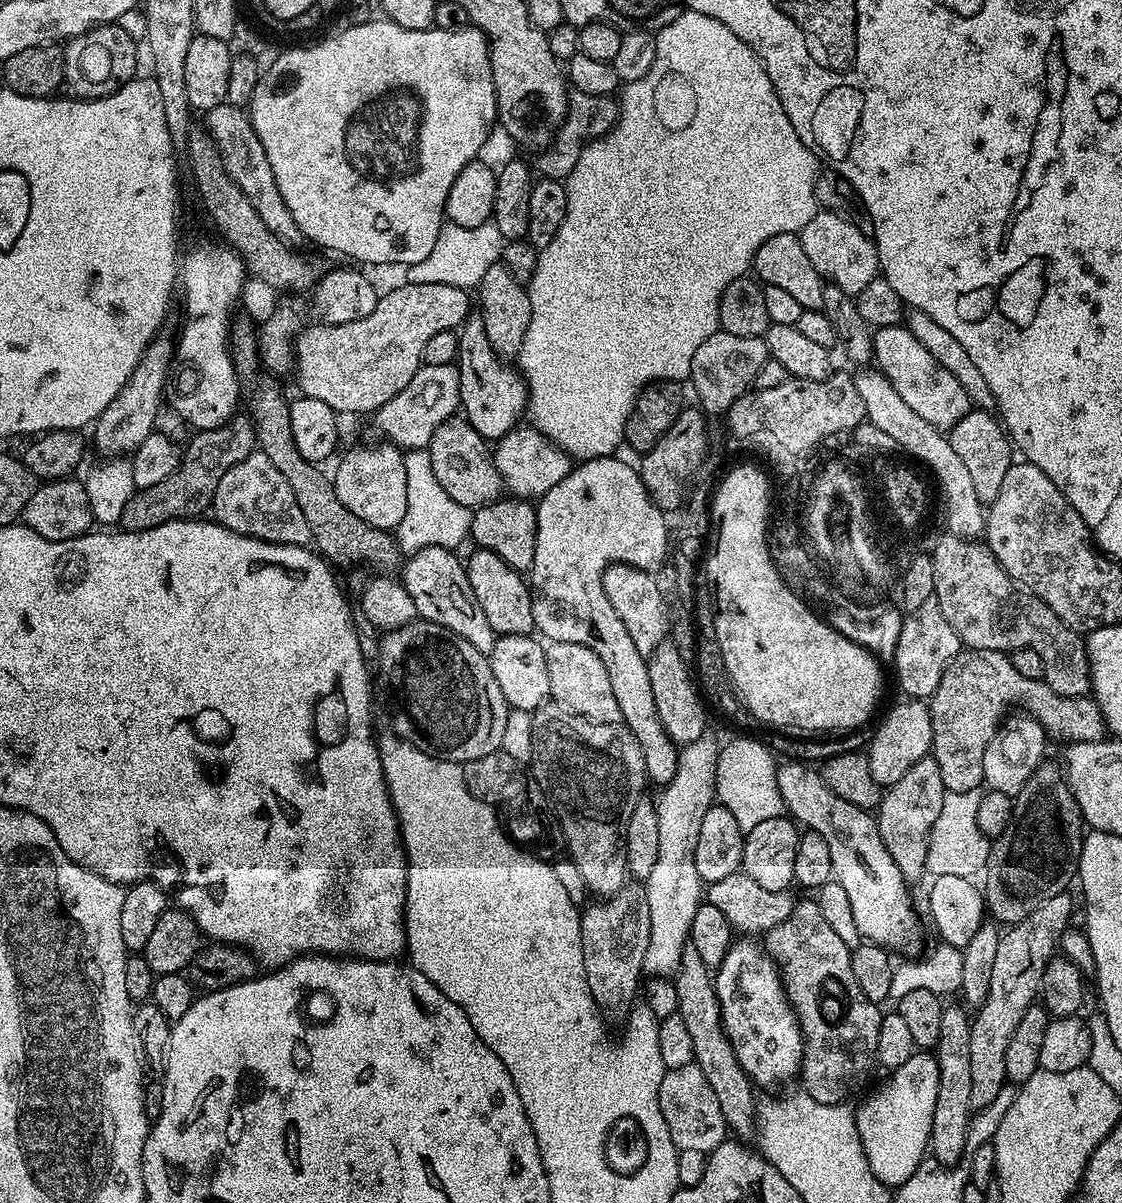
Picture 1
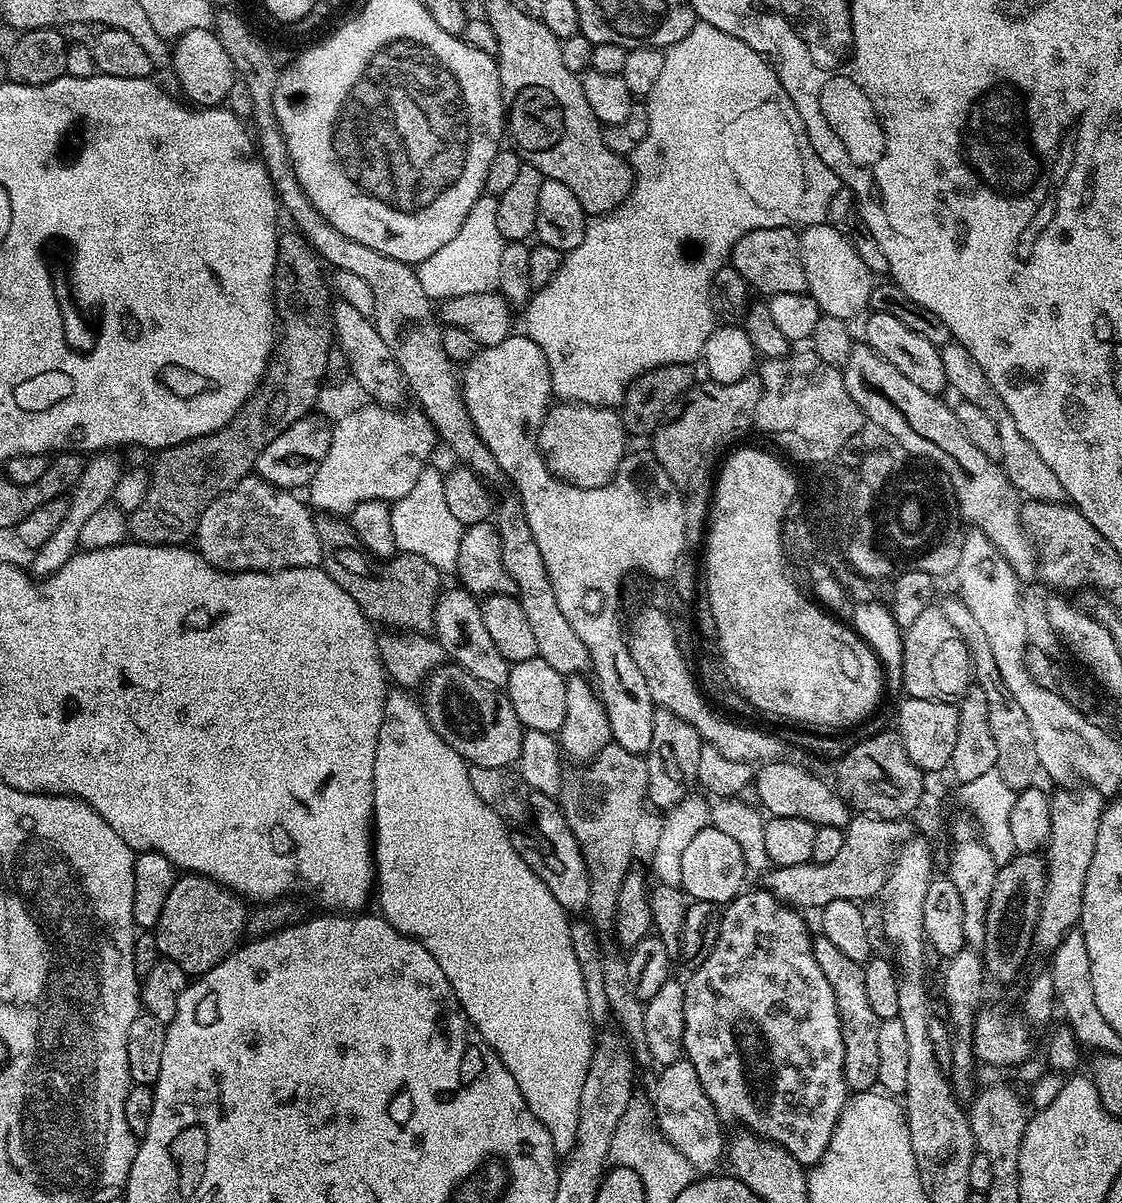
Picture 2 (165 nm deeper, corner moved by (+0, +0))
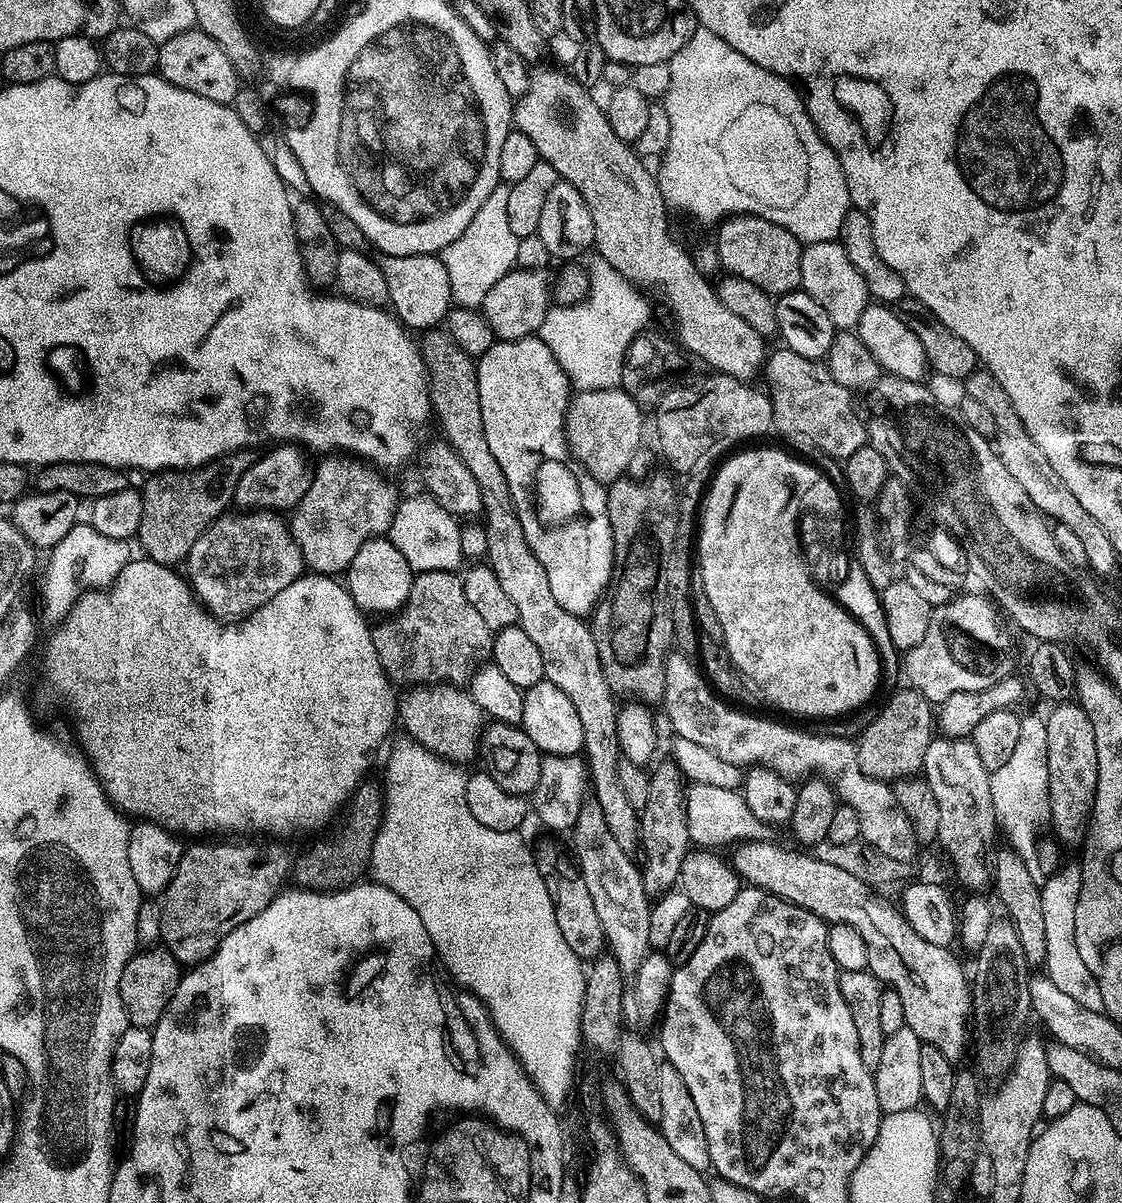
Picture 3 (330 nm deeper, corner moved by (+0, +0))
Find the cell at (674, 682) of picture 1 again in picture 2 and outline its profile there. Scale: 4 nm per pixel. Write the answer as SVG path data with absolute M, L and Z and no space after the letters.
M656 708L654 714L654 734L650 738L650 746L646 753L648 761L648 799L647 803L652 804L661 810L673 808L678 802L682 802L685 796L693 791L693 786L697 783L699 774L699 754L702 741L698 730L694 730L694 726L690 726L690 722L682 722L682 718L678 718L678 714L670 714L670 710L665 708Z

